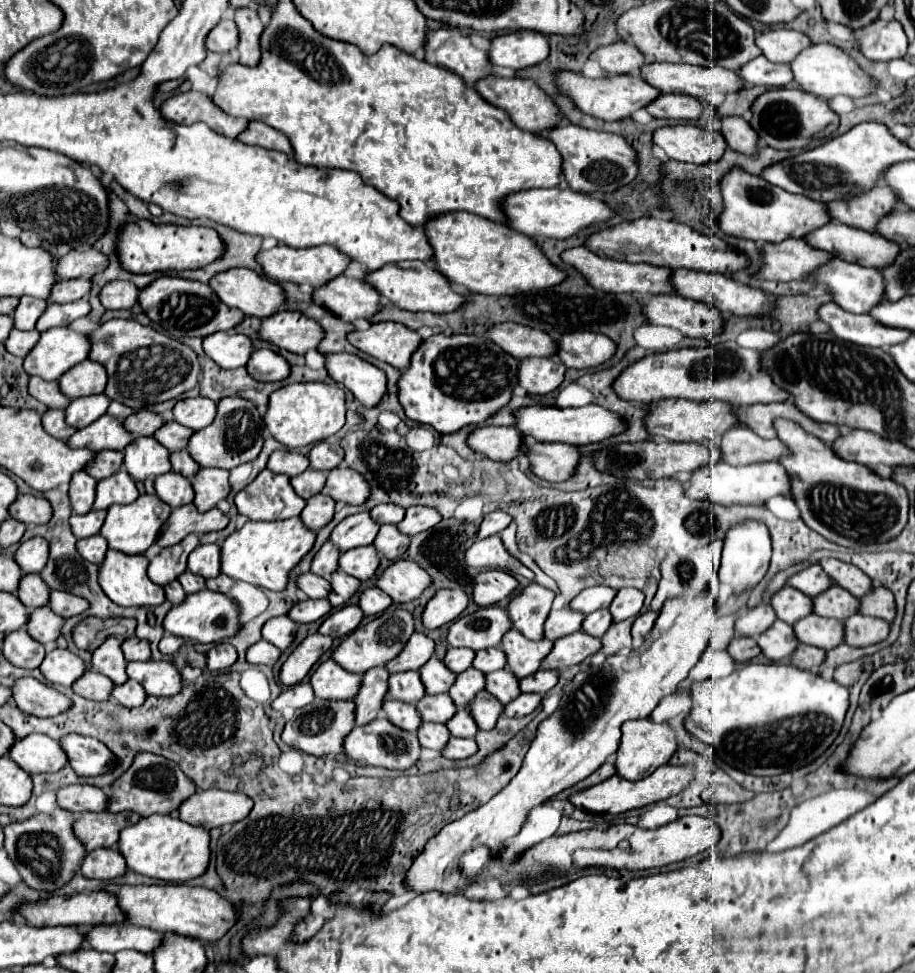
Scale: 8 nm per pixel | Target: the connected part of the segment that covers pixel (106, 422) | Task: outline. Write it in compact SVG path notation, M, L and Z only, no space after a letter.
M103 415L95 423L75 431L67 439L67 445L69 447L87 447L93 453L103 451L103 449L117 449L117 451L121 451L133 439L135 439L135 435L127 433L119 419L115 419L111 415Z

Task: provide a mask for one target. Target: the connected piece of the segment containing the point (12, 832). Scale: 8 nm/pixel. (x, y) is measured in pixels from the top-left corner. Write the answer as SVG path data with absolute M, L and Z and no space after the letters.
M55 809L53 813L37 813L25 821L13 821L3 827L5 851L29 887L53 891L77 873L77 865L83 859L85 849L73 835L73 821L75 815L71 811Z

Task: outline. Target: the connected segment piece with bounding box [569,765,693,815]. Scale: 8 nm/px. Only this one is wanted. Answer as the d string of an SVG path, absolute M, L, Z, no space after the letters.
M663 765L655 773L651 773L645 779L639 779L639 781L627 781L627 779L621 779L619 775L613 775L607 781L601 781L597 785L589 787L589 789L573 793L569 797L569 801L577 809L583 809L583 811L589 811L589 813L613 813L615 815L615 813L623 813L623 811L629 811L629 809L639 809L639 807L663 801L663 799L679 793L689 783L691 777L693 777L693 769L691 767Z

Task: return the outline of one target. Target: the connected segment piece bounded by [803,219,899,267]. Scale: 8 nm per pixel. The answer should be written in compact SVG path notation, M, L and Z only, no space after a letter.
M833 219L813 233L805 235L803 241L807 241L815 249L823 249L843 261L863 267L883 265L883 261L887 261L887 257L891 257L891 253L899 249L899 245L883 241L883 237L875 237L875 233L867 233Z

